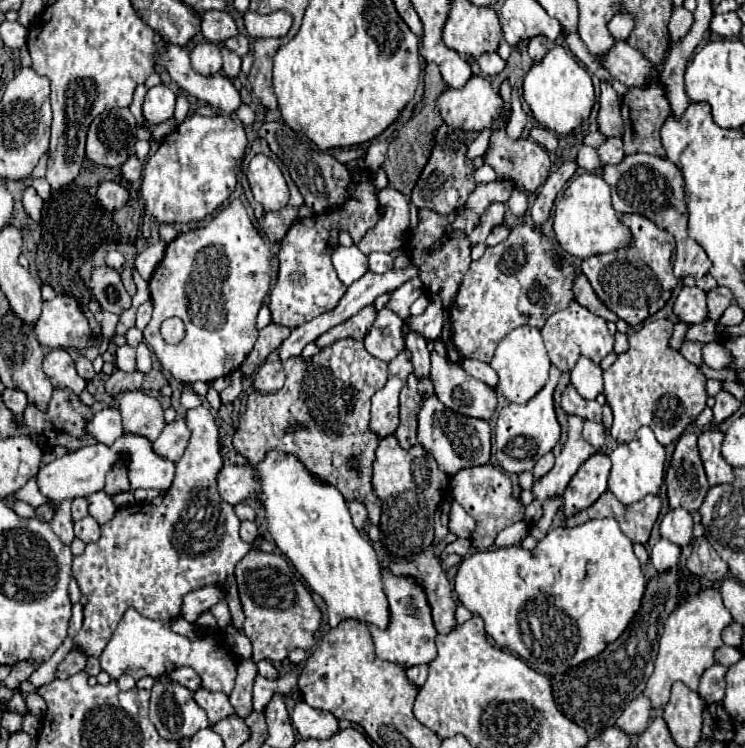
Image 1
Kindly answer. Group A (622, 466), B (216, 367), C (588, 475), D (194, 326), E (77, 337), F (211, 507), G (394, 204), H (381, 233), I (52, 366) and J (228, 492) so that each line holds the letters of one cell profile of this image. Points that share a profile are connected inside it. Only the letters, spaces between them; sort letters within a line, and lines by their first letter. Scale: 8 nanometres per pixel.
A
B D
C
E
F
G H
I
J

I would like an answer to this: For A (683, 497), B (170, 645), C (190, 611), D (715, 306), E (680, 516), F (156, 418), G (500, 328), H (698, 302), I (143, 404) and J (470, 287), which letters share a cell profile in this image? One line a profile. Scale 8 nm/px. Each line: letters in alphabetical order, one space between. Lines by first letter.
A
B
C
D
E
F I
G J
H

